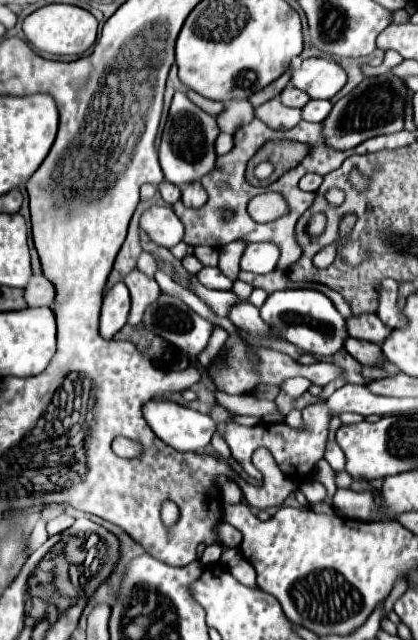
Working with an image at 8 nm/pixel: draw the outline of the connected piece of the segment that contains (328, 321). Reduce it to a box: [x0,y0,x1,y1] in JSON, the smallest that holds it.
[261,289,349,355]

